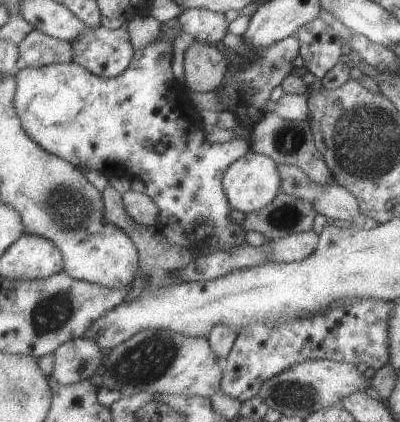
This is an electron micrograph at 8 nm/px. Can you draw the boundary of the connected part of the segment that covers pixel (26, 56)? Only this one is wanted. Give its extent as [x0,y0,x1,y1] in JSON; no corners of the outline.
[19,28,73,70]

